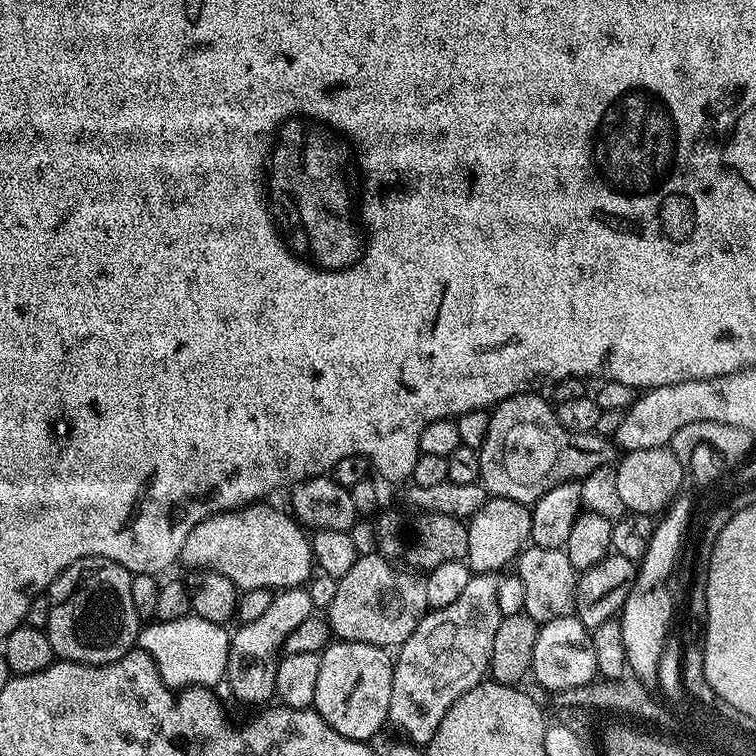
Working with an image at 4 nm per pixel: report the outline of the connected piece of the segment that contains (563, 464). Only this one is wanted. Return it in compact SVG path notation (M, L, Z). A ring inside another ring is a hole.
M529 390L526 392L519 392L516 396L508 396L500 404L495 405L490 412L490 430L486 430L486 442L482 442L479 448L480 461L482 462L482 474L480 475L480 483L492 496L501 496L502 498L510 498L514 502L522 502L529 506L535 504L538 498L542 498L542 494L546 494L546 490L554 490L554 486L558 486L562 482L581 481L585 476L589 476L594 470L605 467L609 463L608 460L614 453L614 444L611 439L603 436L597 436L595 432L571 432L566 430L566 426L562 426L562 422L558 422L556 417L555 407L550 403L547 404L540 396L535 396L535 391Z

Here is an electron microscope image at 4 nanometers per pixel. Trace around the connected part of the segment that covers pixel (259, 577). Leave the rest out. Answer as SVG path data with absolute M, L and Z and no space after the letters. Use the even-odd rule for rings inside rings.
M257 502L246 508L218 512L198 522L198 526L186 534L186 542L182 542L179 563L185 564L188 570L226 574L240 590L283 590L307 585L314 572L309 533L304 533L305 529L287 511L284 513L268 503Z

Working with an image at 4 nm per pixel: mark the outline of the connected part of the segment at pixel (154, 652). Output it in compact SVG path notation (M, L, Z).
M190 614L178 622L148 622L140 629L138 647L154 662L158 674L173 690L212 688L225 679L228 671L230 632L225 625L206 622Z

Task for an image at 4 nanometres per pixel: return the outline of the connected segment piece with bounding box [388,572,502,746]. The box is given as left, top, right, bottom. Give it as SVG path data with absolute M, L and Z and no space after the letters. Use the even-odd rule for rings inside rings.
M493 573L474 574L462 592L445 608L434 608L418 622L414 634L399 645L398 653L392 665L392 693L388 724L396 727L409 745L426 746L436 735L438 726L462 694L469 692L475 684L481 683L489 675L488 663L490 650L494 647L494 633L497 632L502 617L498 610L498 579Z

